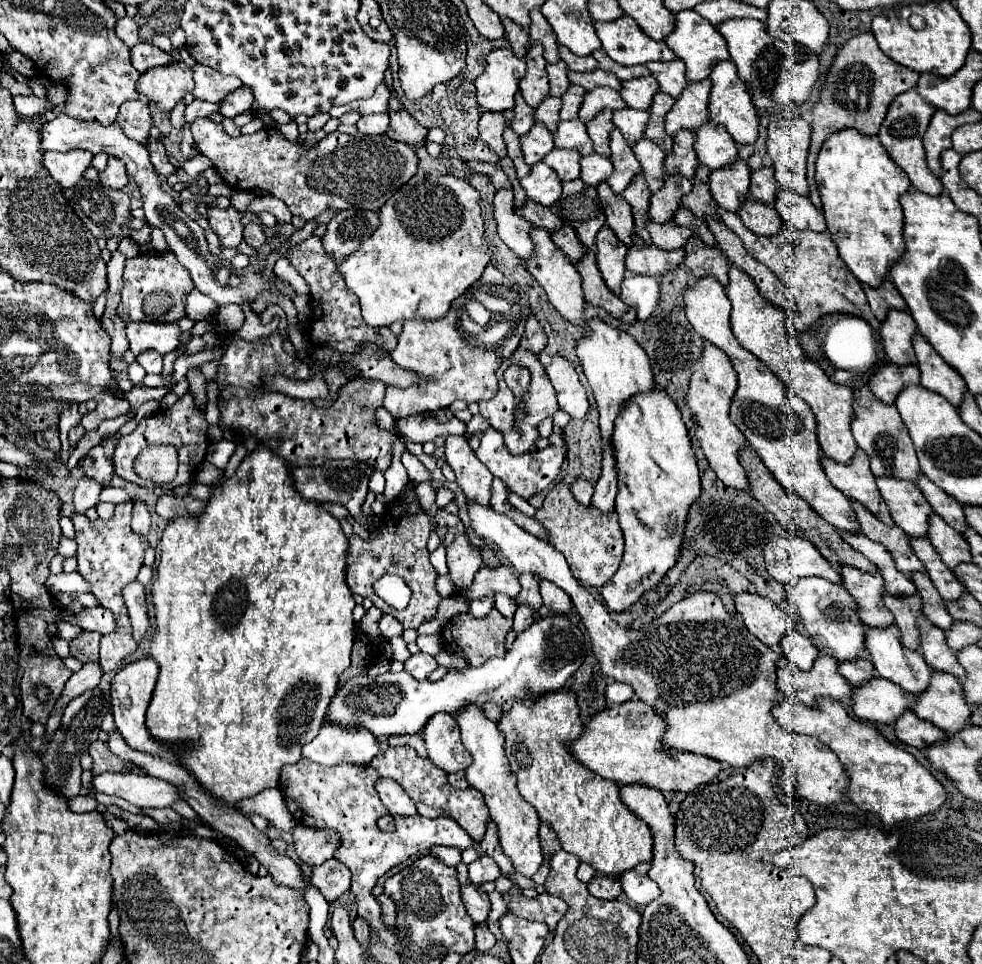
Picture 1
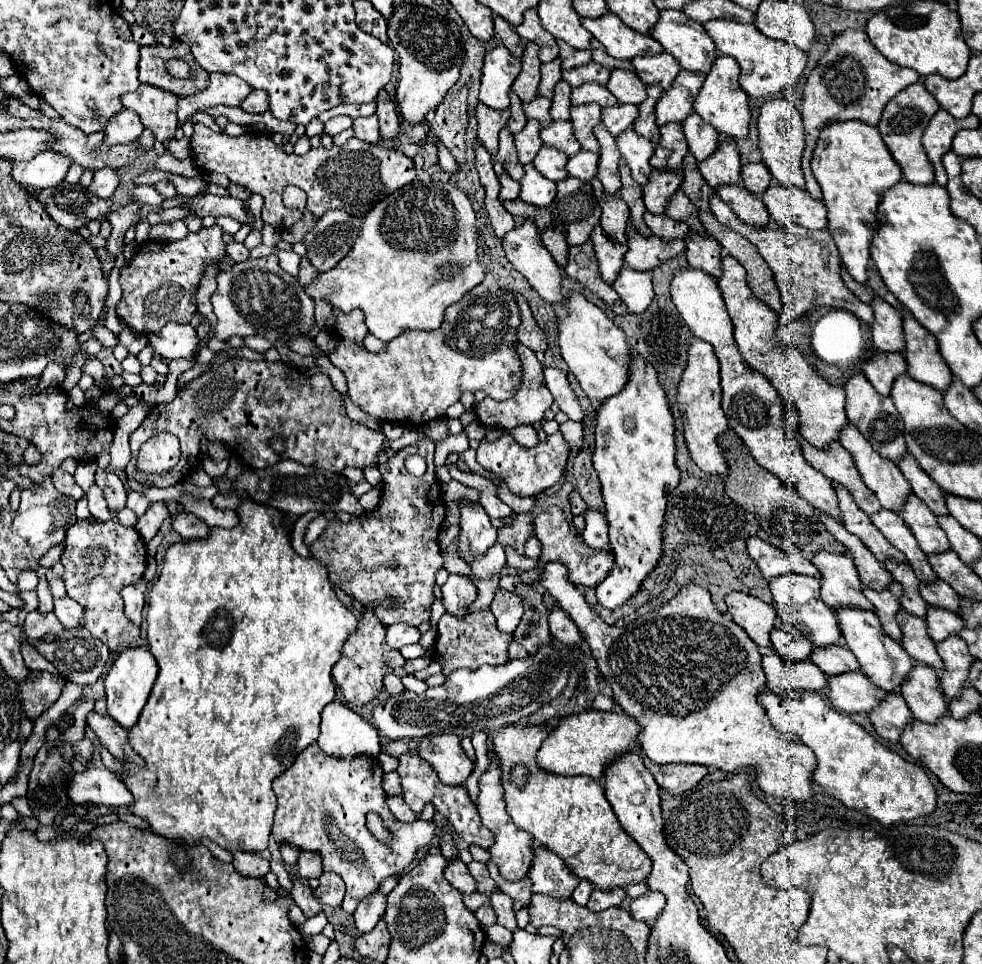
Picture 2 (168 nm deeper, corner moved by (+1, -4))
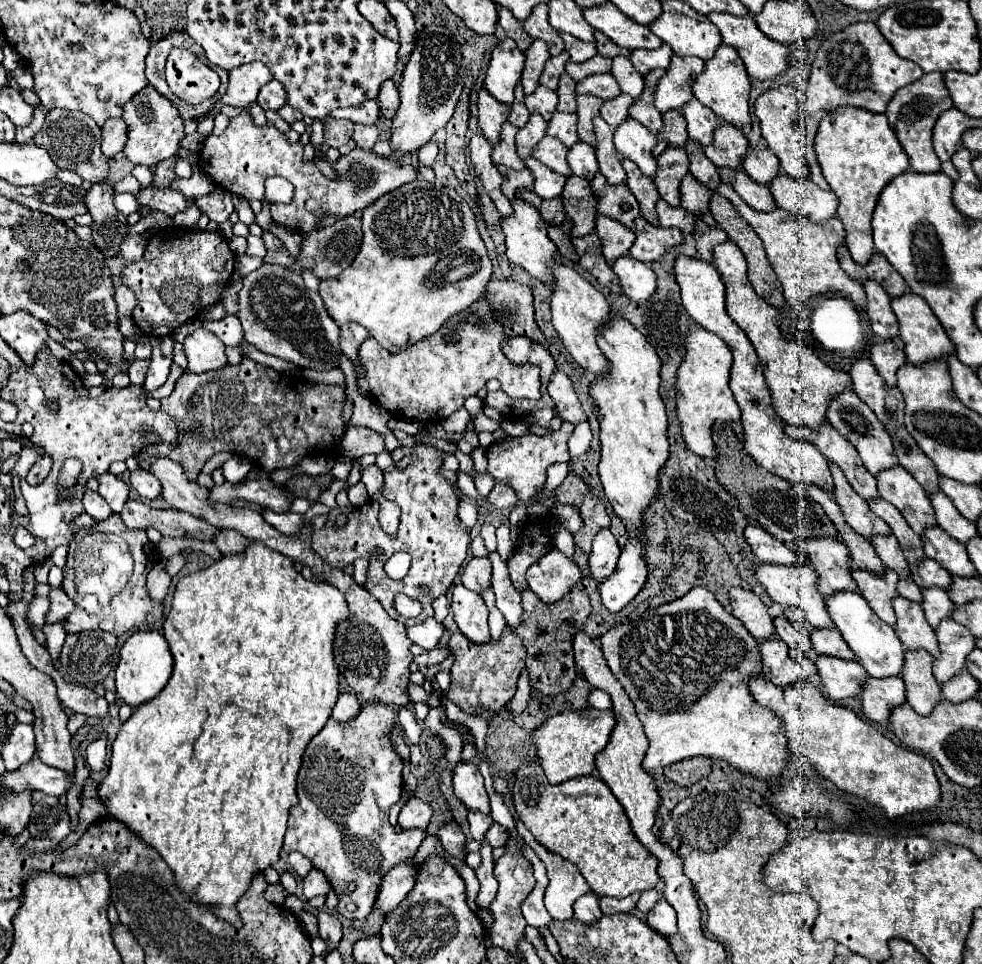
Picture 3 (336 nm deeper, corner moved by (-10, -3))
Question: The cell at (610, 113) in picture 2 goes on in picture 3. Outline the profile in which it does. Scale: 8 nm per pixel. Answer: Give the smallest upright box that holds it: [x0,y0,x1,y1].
[600,94,634,128]

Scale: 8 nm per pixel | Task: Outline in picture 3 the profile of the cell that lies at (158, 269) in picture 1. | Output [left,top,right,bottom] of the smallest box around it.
[122,226,234,336]

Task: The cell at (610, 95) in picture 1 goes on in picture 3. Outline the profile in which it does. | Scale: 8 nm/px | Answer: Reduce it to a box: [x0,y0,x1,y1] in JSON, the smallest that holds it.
[576,72,620,100]

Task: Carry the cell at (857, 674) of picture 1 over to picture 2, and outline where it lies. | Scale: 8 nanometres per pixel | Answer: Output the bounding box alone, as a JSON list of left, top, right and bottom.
[811,645,859,677]

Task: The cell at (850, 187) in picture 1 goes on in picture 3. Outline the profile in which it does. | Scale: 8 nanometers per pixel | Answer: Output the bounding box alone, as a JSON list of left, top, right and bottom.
[814,106,910,264]

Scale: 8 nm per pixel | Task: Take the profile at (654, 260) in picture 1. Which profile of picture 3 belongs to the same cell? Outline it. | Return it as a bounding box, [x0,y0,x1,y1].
[630,216,682,264]

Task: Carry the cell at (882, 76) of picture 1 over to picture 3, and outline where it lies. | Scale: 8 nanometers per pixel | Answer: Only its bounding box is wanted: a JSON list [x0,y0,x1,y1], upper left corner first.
[802,22,924,190]

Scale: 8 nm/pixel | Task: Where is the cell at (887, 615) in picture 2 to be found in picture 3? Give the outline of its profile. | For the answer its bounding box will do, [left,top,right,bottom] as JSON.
[852,568,898,626]

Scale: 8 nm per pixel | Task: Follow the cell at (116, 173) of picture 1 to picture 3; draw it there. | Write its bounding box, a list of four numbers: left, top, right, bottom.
[84,182,130,258]

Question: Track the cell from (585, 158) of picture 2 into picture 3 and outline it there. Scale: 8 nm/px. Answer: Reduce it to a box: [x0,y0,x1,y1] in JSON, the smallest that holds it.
[568,142,598,180]

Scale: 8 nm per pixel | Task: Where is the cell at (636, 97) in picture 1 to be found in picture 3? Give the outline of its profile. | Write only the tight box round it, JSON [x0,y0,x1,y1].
[612,56,644,98]

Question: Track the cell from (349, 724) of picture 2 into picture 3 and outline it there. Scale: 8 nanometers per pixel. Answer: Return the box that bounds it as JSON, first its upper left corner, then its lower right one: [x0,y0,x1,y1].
[332,692,360,722]

